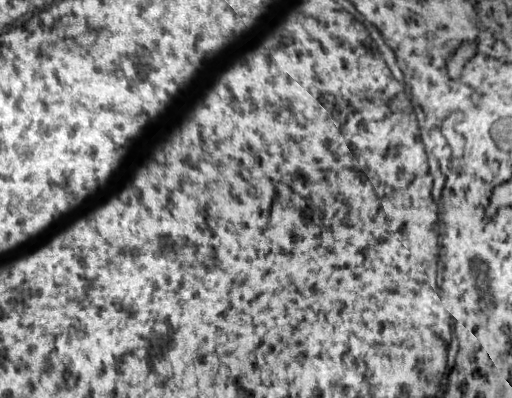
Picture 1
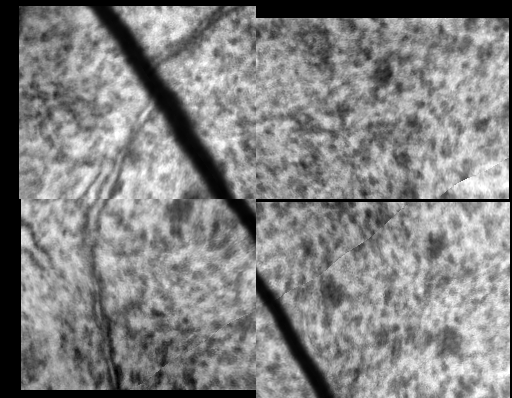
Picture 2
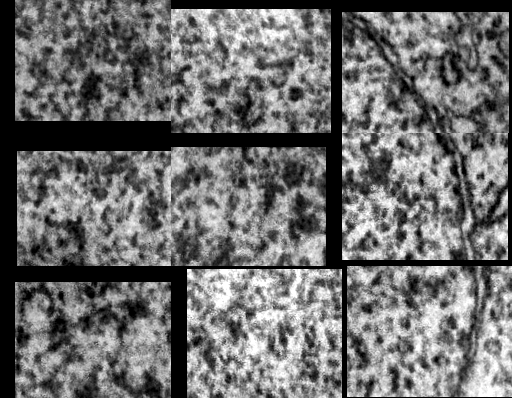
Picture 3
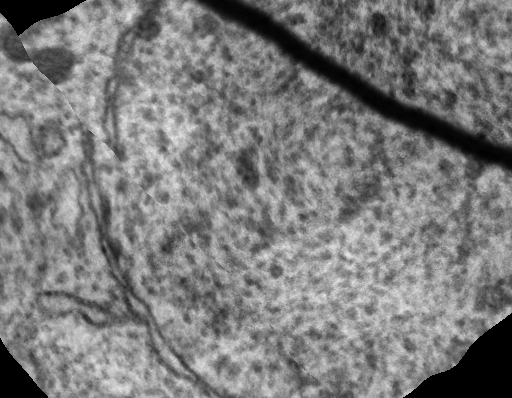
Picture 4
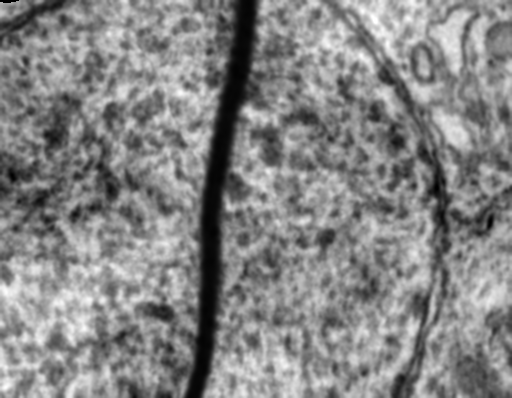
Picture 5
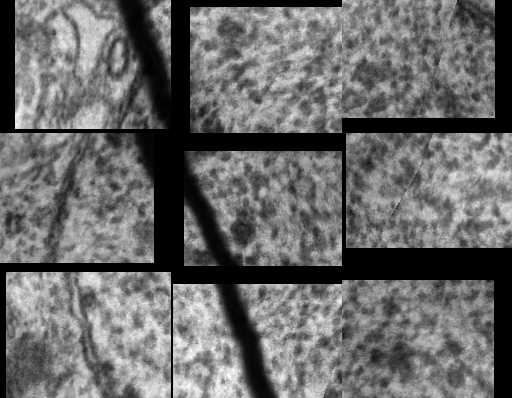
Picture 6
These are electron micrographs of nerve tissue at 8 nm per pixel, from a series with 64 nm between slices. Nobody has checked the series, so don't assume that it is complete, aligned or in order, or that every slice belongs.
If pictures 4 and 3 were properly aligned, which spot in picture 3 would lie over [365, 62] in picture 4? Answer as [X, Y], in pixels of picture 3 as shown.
[124, 110]

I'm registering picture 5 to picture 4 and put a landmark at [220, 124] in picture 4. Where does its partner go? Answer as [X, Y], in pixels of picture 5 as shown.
[275, 100]

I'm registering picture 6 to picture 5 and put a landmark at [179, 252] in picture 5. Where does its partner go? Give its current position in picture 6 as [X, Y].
[363, 208]

